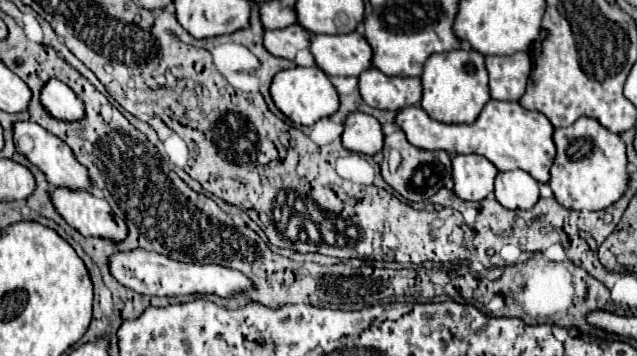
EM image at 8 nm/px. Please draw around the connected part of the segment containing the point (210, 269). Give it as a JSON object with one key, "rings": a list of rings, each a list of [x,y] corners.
{"rings":[[[145,249],[117,251],[109,257],[111,275],[125,287],[141,293],[141,295],[193,295],[193,293],[213,293],[221,297],[229,297],[235,291],[243,291],[251,285],[251,281],[233,269],[221,265],[195,265],[195,263],[179,263],[161,253],[151,253]]]}

